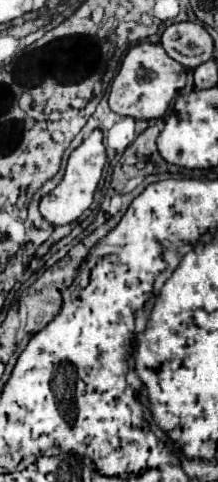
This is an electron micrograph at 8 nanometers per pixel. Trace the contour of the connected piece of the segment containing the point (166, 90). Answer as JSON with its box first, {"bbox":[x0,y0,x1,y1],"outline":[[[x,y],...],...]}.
{"bbox":[109,43,187,119],"outline":[[[139,43],[133,45],[111,83],[109,107],[125,117],[133,119],[159,119],[165,115],[171,99],[187,85],[187,71],[181,63],[171,59],[159,43]]]}

